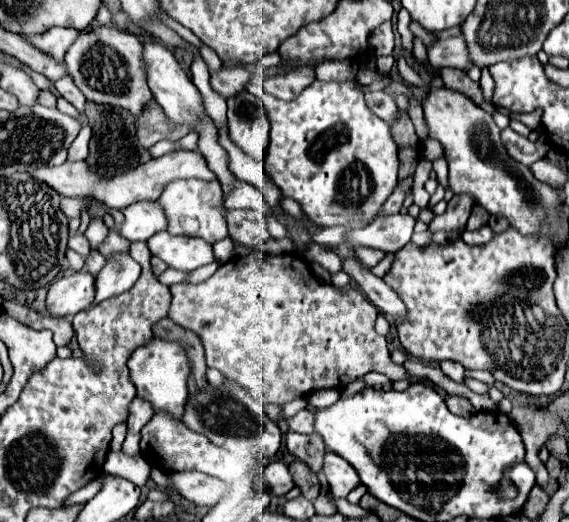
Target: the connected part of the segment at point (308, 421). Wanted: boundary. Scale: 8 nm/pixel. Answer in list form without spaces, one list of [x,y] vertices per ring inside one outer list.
[[[303,408],[301,412],[297,412],[293,418],[287,420],[289,430],[293,432],[301,432],[301,434],[309,434],[313,432],[313,414],[309,408]]]

